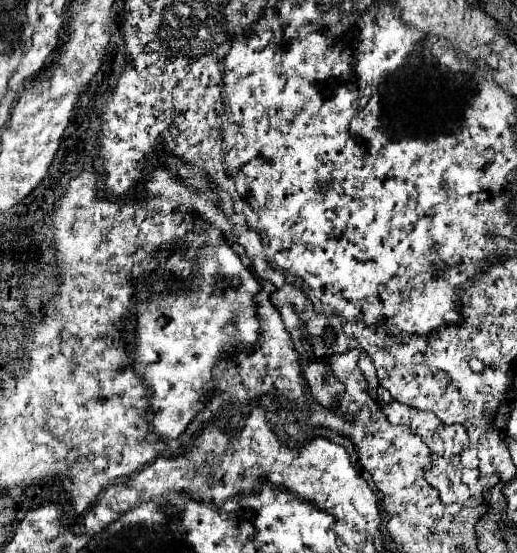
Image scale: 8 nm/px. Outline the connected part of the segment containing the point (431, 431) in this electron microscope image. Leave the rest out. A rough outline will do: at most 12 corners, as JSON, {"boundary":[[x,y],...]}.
{"boundary":[[382,405],[390,423],[426,441],[426,481],[444,503],[476,507],[498,475],[462,467],[464,425],[442,425],[434,413]]}

